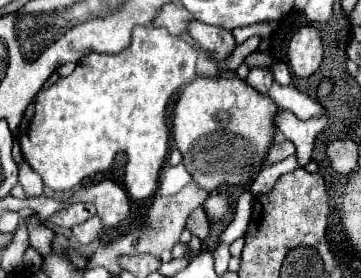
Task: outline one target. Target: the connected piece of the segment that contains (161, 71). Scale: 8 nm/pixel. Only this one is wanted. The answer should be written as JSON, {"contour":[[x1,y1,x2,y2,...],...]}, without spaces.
{"contour":[[137,25,131,35,131,45,117,55,87,53,69,77,61,77,51,87,39,91,29,103,19,127,23,159,41,175,45,187,53,191,73,191,85,177,107,171,119,151,133,151,137,165,143,165,145,173,143,193,151,191,153,195,169,151,169,129,165,125,167,101,179,87,195,79,195,61,197,51,189,43,169,35,165,27,155,25]]}

